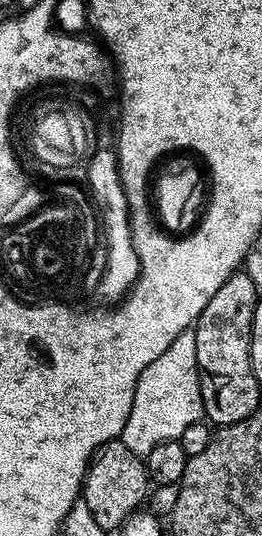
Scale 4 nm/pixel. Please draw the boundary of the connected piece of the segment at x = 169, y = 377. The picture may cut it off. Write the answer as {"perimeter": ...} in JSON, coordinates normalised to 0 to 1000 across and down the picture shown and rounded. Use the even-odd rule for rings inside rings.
{"perimeter":[[[737,614],[698,618],[546,700],[515,722],[515,744],[500,774],[469,797],[454,821],[546,856],[565,854],[592,834],[691,817],[714,797],[756,791],[782,769],[767,743],[767,696],[744,670],[744,625]]]}

